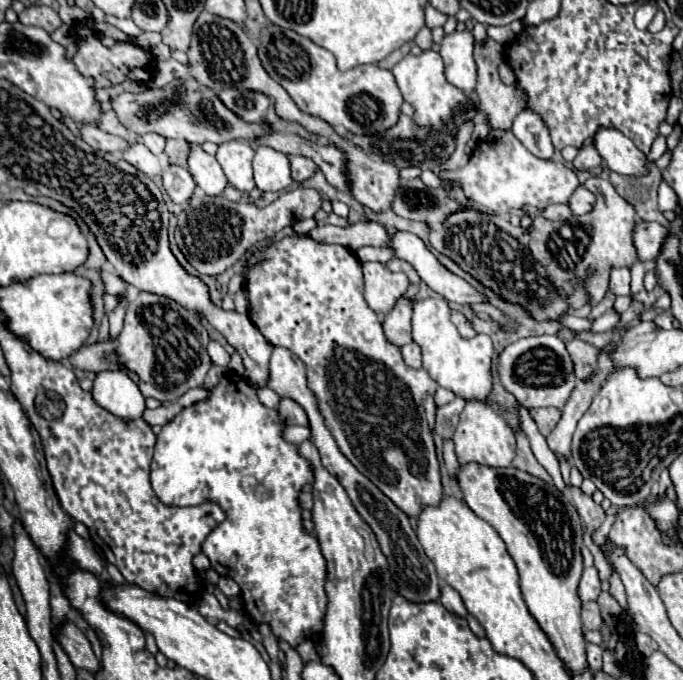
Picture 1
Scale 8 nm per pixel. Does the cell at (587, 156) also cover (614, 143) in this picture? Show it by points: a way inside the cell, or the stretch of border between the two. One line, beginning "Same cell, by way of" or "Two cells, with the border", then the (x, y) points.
Two cells, with the border (593, 145), (598, 149), (600, 156), (602, 156), (604, 165)

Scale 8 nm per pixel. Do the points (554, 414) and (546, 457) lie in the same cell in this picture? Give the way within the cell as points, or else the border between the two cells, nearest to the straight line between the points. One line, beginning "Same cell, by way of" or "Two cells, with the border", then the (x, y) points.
Two cells, with the border (529, 409), (532, 418), (536, 421), (538, 430), (546, 437)

